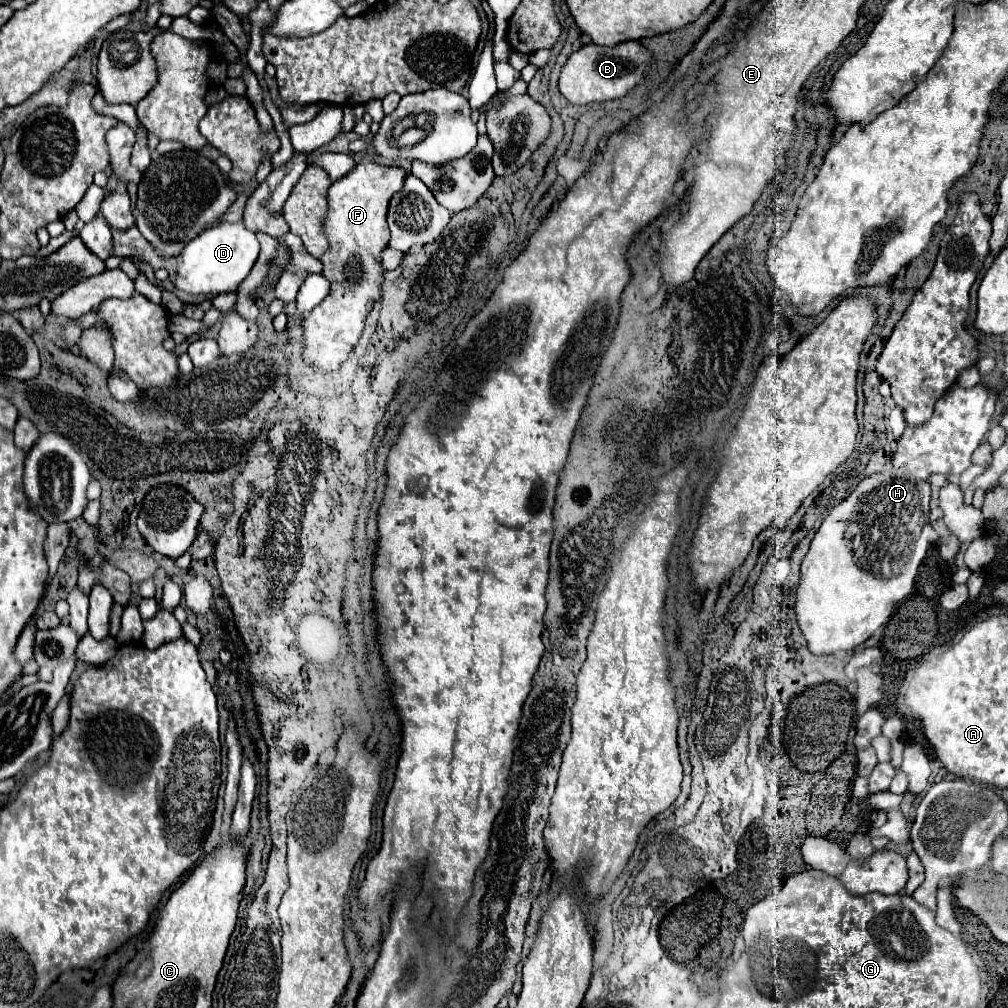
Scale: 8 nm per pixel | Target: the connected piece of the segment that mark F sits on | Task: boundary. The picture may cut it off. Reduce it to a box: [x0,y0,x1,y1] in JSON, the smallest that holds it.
[303,158,407,370]

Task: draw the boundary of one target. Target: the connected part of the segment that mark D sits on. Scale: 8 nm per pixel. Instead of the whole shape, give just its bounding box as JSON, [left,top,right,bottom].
[173,222,259,294]

